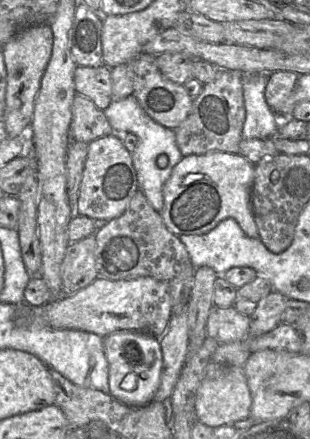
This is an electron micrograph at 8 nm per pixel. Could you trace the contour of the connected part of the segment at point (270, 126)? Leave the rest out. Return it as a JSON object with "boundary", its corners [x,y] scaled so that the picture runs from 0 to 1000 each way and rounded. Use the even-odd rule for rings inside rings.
{"boundary":[[[868,166],[790,169],[781,182],[787,244],[794,253],[781,314],[868,317],[897,312],[910,269],[861,237],[855,200]]]}

